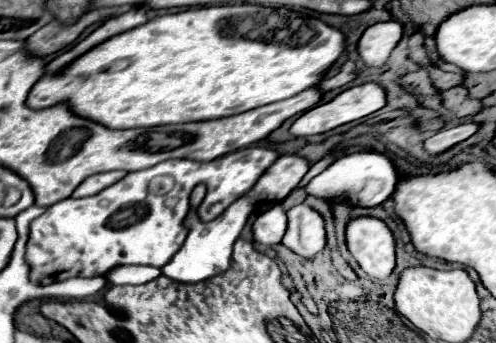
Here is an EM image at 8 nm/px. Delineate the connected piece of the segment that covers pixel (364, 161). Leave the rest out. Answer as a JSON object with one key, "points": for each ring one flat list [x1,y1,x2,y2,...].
{"points":[[359,152,359,154,351,154,333,162,327,170,323,170,305,186,305,192,307,196,315,196,325,202,345,200,351,206,373,208,373,206,383,204,393,194,395,184,397,184,397,172,395,172,393,162,385,154]]}

